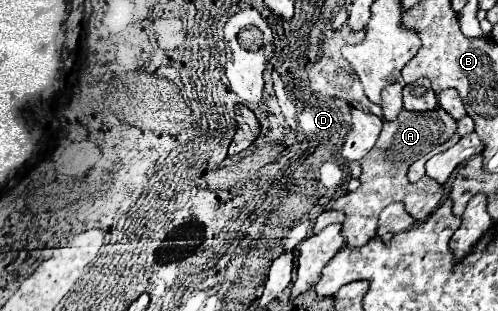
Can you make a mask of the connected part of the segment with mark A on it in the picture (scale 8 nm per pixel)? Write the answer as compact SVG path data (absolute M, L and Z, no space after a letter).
M440 108L424 112L424 114L412 114L408 110L402 110L394 122L384 122L384 128L376 140L376 146L360 160L360 166L362 166L360 186L354 192L340 196L332 204L336 206L336 210L342 210L345 214L342 234L350 248L364 246L376 236L378 214L390 202L402 202L406 212L416 222L422 222L424 218L430 216L430 212L434 212L440 206L446 194L444 188L422 188L420 184L412 184L406 172L412 162L422 158L436 144L446 142L454 132L456 132L456 120L452 120Z

